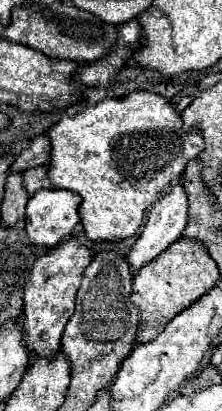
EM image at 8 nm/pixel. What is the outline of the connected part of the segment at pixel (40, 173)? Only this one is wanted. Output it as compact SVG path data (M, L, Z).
M32 167L32 169L24 171L22 181L24 181L24 189L28 191L28 195L34 195L38 189L52 187L52 183L46 177L46 167Z

